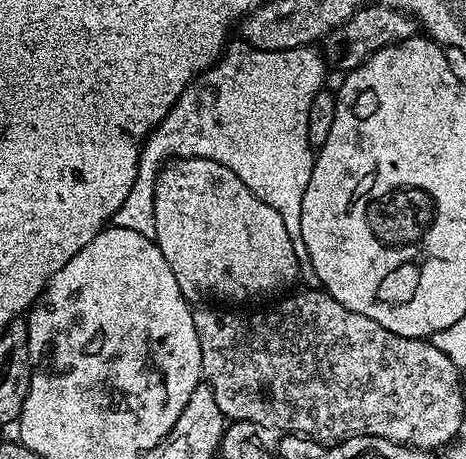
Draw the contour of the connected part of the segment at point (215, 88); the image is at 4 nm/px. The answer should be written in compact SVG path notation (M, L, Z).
M232 40L225 45L223 54L180 93L180 99L172 105L167 116L144 139L140 160L136 163L134 184L130 184L130 192L126 200L122 200L111 225L130 228L132 232L142 232L142 236L155 239L156 175L169 160L183 156L217 159L230 168L238 180L242 180L242 184L258 196L258 200L270 204L270 208L282 216L288 230L299 231L303 197L306 196L306 186L310 184L314 165L314 147L308 138L310 104L314 96L325 89L326 62L321 51L311 45L296 46L286 51L264 51L247 40L237 41Z

